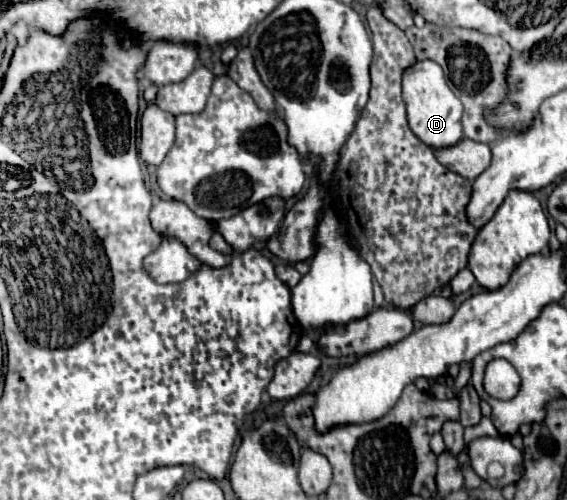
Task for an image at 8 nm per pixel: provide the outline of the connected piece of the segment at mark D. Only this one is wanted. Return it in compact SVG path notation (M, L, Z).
M431 60L415 62L415 66L411 66L403 74L403 100L407 104L409 128L425 146L429 146L433 150L441 150L441 148L457 146L463 140L463 132L461 132L463 104L449 90L439 64L435 64Z

